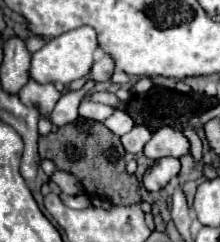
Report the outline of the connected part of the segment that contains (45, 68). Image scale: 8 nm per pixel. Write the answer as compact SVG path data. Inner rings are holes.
M82 26L76 30L70 30L58 38L48 40L38 52L32 54L32 62L30 62L30 78L36 80L38 84L64 84L68 86L70 82L88 76L88 70L94 62L94 50L98 48L96 42L96 32L90 26Z

